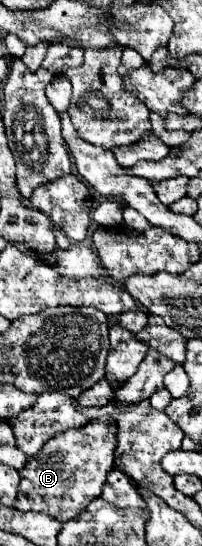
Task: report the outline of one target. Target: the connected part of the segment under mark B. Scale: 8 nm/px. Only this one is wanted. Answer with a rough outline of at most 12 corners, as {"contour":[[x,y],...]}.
{"contour":[[114,420],[48,440],[20,470],[16,508],[58,522],[102,494]]}

